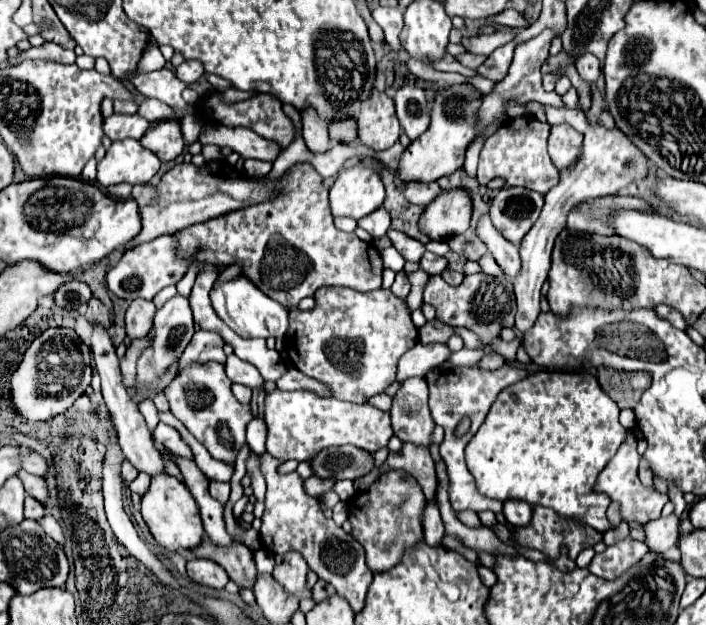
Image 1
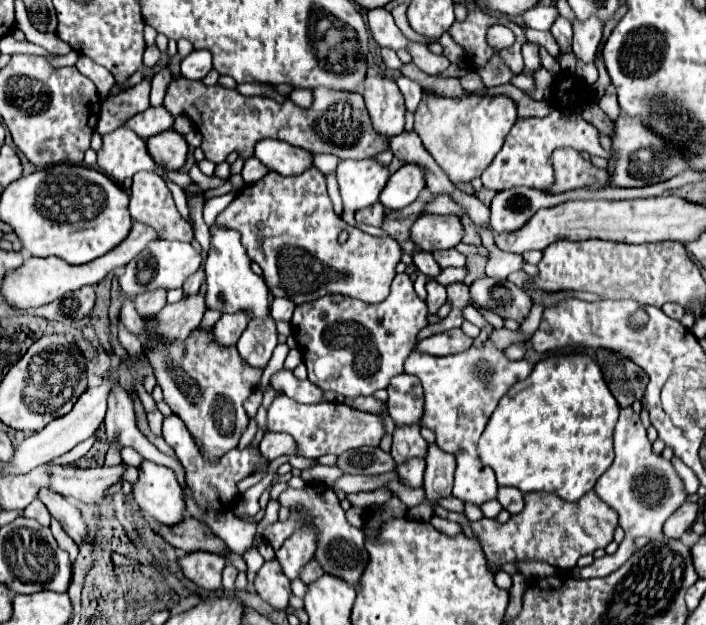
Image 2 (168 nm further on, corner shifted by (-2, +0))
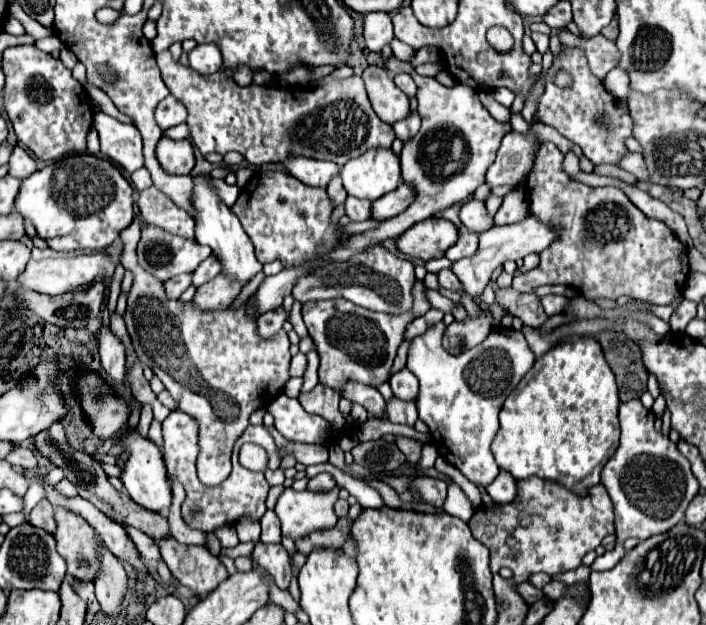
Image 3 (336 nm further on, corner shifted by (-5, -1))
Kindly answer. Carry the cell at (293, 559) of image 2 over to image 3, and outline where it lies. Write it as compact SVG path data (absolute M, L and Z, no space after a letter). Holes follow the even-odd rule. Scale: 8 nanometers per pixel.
M339 486L331 492L295 492L285 488L277 500L275 514L281 520L283 536L297 540L315 530L329 530L337 524L333 504L337 500Z

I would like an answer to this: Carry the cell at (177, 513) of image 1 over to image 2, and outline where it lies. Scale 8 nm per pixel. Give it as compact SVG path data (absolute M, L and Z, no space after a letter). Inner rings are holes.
M144 461L138 467L138 481L132 485L132 497L144 515L164 523L176 525L182 521L182 489L172 469Z

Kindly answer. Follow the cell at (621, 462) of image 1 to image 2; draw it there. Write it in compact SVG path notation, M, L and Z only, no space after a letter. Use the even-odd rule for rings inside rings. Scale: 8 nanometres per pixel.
M632 407L620 409L620 419L614 429L614 465L600 477L594 491L600 499L604 499L612 509L620 515L620 527L624 529L624 539L618 545L614 555L604 555L596 559L588 567L574 567L572 577L592 579L604 577L616 571L622 563L626 563L634 553L634 539L642 537L644 533L662 533L664 521L686 501L688 493L684 493L684 483L676 477L672 463L666 461L662 455L654 455L652 443L646 437L646 429L640 421L640 415L632 411Z

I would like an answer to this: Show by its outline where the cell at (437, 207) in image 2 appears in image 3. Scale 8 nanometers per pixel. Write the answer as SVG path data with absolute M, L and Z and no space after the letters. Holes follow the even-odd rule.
M475 198L461 204L459 218L461 218L463 226L467 226L471 232L485 232L493 226L493 218L487 214L485 202L479 202Z

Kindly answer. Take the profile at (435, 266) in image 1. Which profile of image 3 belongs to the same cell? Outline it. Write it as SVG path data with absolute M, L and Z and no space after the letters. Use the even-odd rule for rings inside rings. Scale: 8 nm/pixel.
M469 232L469 234L463 234L463 236L459 236L457 244L453 244L453 246L445 252L445 256L447 256L451 262L457 262L457 260L461 260L461 258L467 258L467 256L475 254L477 244L479 244L477 234L471 234L471 232Z

